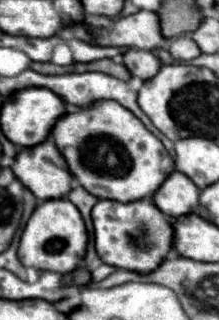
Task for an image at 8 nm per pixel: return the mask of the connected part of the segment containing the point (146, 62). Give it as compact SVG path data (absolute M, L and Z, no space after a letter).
M129 49L125 53L123 63L131 71L131 75L139 79L151 79L163 65L153 51L141 51L141 49Z

